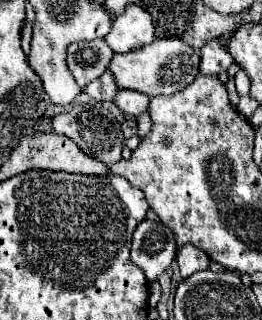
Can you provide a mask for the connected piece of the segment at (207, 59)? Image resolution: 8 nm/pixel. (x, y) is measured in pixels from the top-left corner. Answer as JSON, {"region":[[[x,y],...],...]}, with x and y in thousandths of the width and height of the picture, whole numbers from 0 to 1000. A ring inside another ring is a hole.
{"region":[[[840,122],[794,128],[763,153],[763,228],[771,234],[832,234],[885,203],[885,178],[863,166]]]}

